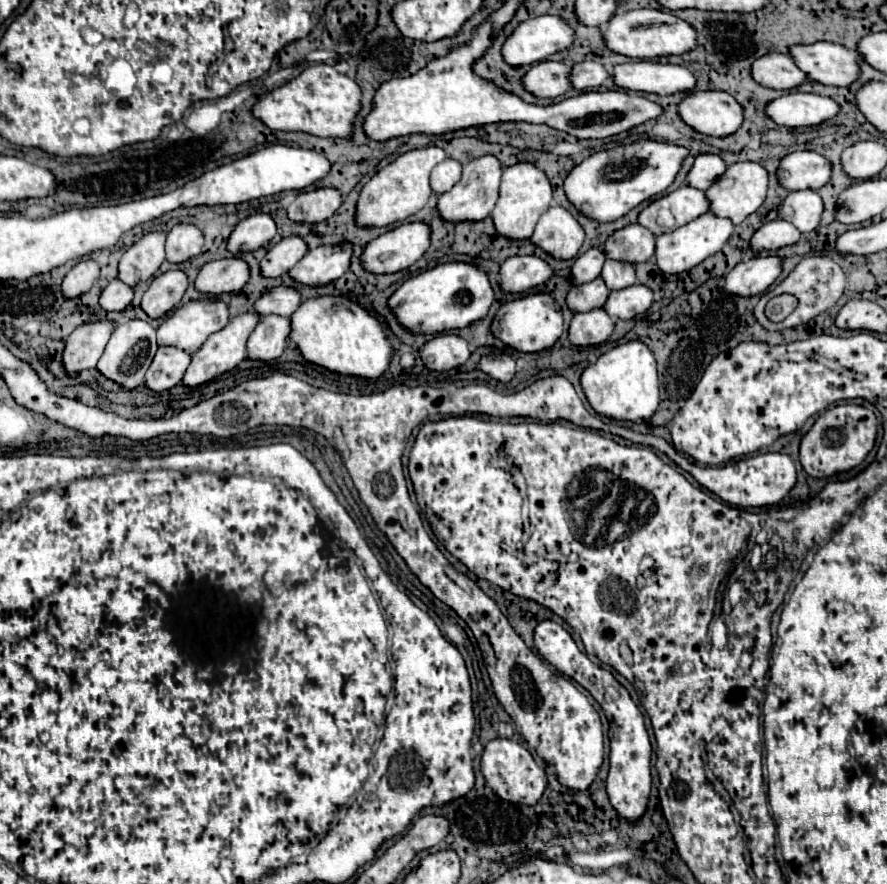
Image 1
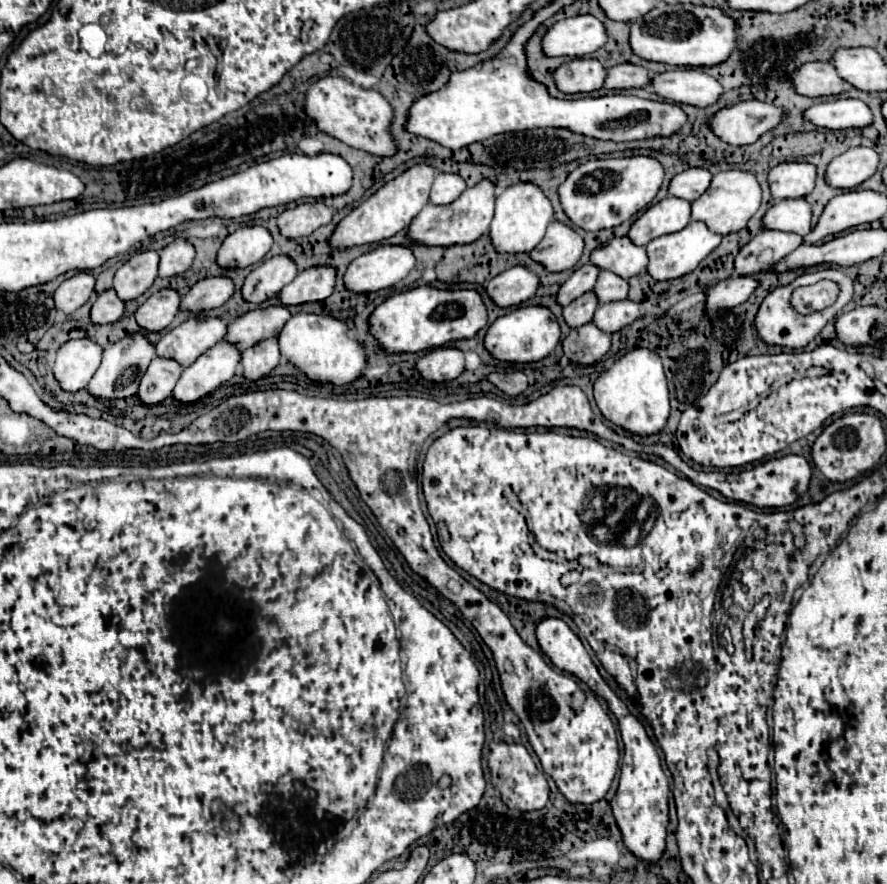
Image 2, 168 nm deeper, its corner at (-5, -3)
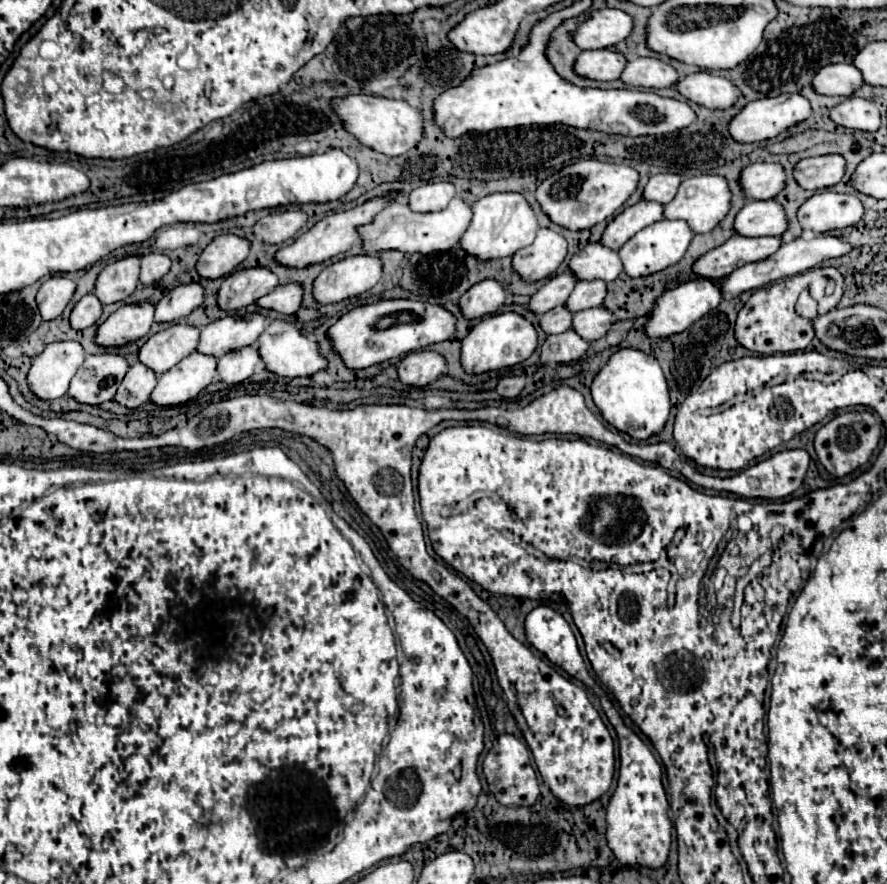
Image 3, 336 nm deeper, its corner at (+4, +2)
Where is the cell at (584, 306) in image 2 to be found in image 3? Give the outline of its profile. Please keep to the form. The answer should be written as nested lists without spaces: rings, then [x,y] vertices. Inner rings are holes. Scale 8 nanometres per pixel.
[[[563,304],[563,306],[555,306],[553,310],[541,314],[539,326],[541,326],[547,334],[559,334],[559,332],[569,330],[569,328],[571,328],[571,322],[573,322],[573,314],[571,314],[569,308]]]

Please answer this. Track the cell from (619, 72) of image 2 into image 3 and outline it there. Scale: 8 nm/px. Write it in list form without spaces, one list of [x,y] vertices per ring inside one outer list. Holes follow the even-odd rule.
[[[633,58],[627,62],[619,76],[629,86],[641,88],[671,88],[679,74],[657,58]]]

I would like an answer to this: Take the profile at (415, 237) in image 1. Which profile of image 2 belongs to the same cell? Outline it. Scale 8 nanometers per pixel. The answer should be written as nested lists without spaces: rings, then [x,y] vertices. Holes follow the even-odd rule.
[[[380,245],[348,265],[344,285],[352,293],[374,293],[404,279],[414,263],[416,259],[408,247]]]

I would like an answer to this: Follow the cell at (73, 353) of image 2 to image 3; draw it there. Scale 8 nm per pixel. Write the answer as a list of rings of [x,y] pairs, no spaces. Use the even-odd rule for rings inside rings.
[[[77,340],[47,344],[47,348],[33,358],[33,366],[27,376],[29,388],[43,400],[61,398],[83,360],[85,350]]]

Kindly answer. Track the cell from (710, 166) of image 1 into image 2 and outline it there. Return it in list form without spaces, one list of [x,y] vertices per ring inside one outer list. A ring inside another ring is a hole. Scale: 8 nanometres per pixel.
[[[686,169],[672,177],[668,195],[686,199],[686,201],[694,201],[708,189],[710,179],[712,179],[712,175],[706,169]]]

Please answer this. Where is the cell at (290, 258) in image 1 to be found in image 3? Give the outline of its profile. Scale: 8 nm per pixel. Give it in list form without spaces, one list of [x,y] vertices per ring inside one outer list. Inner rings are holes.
[[[255,266],[229,274],[219,288],[219,306],[227,312],[235,312],[257,302],[279,284],[277,274],[269,268]]]

